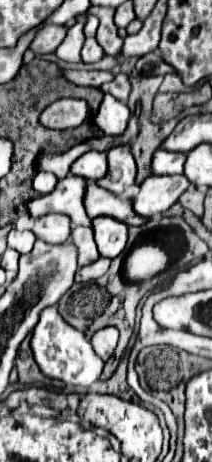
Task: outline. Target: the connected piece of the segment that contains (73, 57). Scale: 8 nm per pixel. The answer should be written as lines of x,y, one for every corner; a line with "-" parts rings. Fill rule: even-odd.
76,23
76,25
72,25
70,29
68,29
68,35
66,35
66,39
60,43
60,47
56,49
56,55
58,55
58,59
62,59
62,61
68,61
68,63
80,63
82,59
80,59
80,49
82,49
82,45
84,45
84,25
82,23

